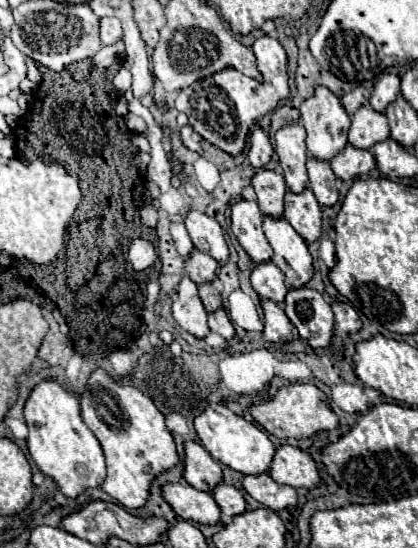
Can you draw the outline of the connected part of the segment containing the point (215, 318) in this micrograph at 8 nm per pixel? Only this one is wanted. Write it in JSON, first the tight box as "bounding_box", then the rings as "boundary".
{"bounding_box":[209,308,235,340],"boundary":[[[219,308],[219,310],[215,310],[215,312],[209,314],[209,328],[211,328],[211,332],[217,332],[217,334],[221,334],[227,340],[235,336],[235,328],[229,322],[227,312],[223,308]]]}

